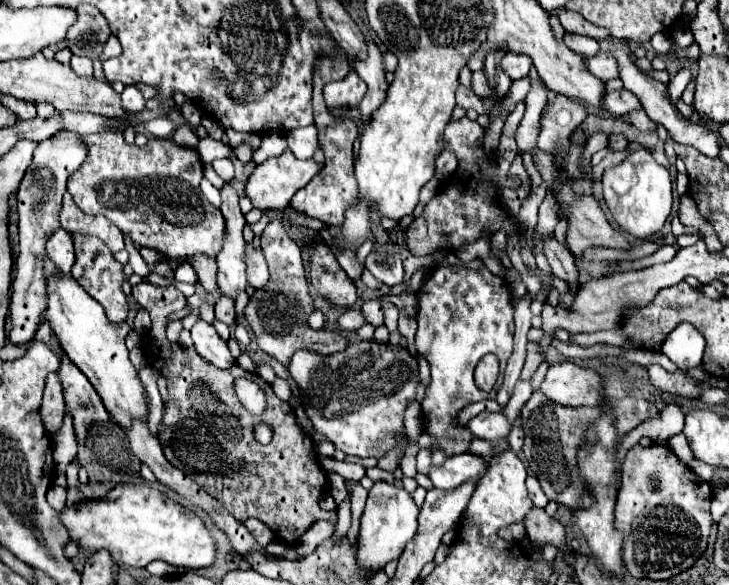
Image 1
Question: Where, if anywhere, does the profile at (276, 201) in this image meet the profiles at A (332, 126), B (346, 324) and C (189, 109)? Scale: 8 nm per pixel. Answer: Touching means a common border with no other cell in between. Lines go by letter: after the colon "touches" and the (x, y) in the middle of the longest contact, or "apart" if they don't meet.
A: touches (307, 184)
B: apart
C: apart

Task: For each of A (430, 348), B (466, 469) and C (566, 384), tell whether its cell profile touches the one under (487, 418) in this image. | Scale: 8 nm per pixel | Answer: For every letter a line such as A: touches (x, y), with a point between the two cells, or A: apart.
A: touches (470, 431)
B: apart
C: apart

